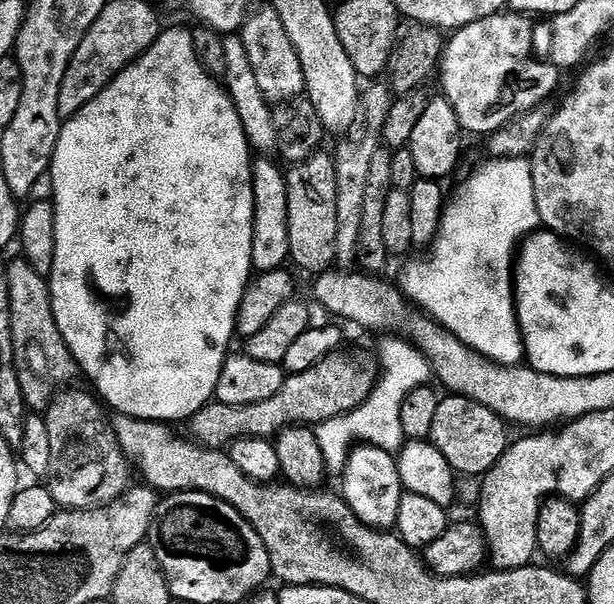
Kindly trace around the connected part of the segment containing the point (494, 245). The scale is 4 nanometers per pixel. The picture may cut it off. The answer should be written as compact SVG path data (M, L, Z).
M515 155L510 157L503 157L501 159L490 159L490 162L488 162L487 165L480 166L479 169L476 170L475 173L472 174L471 177L468 178L467 181L459 187L458 194L456 194L455 197L451 199L451 201L449 198L448 204L445 206L445 208L443 208L442 225L438 228L438 236L434 238L432 242L432 248L429 250L429 252L431 251L430 258L428 258L427 261L412 262L411 265L403 271L402 281L400 280L400 288L402 292L406 294L407 298L409 298L409 300L413 302L413 304L417 306L417 308L421 310L421 312L429 315L431 318L433 318L433 320L437 321L439 325L443 325L444 328L446 328L446 330L449 331L450 334L452 334L454 337L459 337L459 339L461 339L461 341L463 341L463 343L467 345L469 349L474 349L476 352L481 353L483 357L489 357L490 360L497 363L497 365L522 365L524 361L524 346L522 344L522 332L518 330L518 318L516 316L516 298L514 296L512 270L515 268L516 265L516 250L519 248L520 242L523 239L529 237L531 233L535 232L535 230L537 230L539 226L542 225L542 217L541 215L539 215L538 208L536 207L536 195L534 194L534 184L532 183L532 171L530 170L530 161L526 159L524 159L524 161L521 161L520 158L521 156Z

